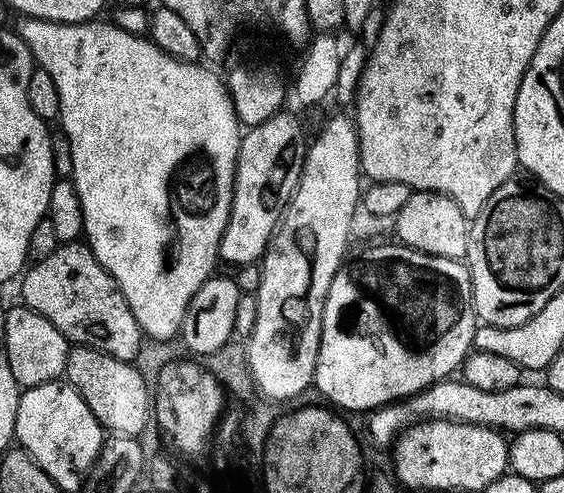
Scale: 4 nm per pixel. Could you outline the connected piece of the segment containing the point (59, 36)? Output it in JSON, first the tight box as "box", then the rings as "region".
{"box":[28,20,242,342],"region":[[[100,20],[79,21],[71,26],[60,25],[59,28],[52,23],[41,24],[41,29],[36,33],[36,41],[28,41],[28,49],[32,53],[33,62],[49,73],[53,86],[57,89],[60,100],[58,124],[64,128],[64,137],[68,140],[68,153],[72,156],[70,180],[78,191],[78,203],[82,203],[83,236],[86,238],[86,244],[98,259],[98,263],[102,263],[105,271],[118,283],[126,303],[130,303],[130,311],[134,311],[134,319],[140,324],[141,334],[153,341],[171,342],[180,332],[186,307],[190,299],[194,299],[194,291],[198,291],[198,287],[206,283],[208,277],[213,276],[215,269],[212,268],[218,265],[220,239],[226,229],[232,206],[236,155],[240,150],[242,124],[236,117],[234,103],[225,82],[221,78],[219,81],[204,63],[180,61],[177,57],[162,51],[147,36],[139,37],[128,29],[119,29],[108,21]]]}

